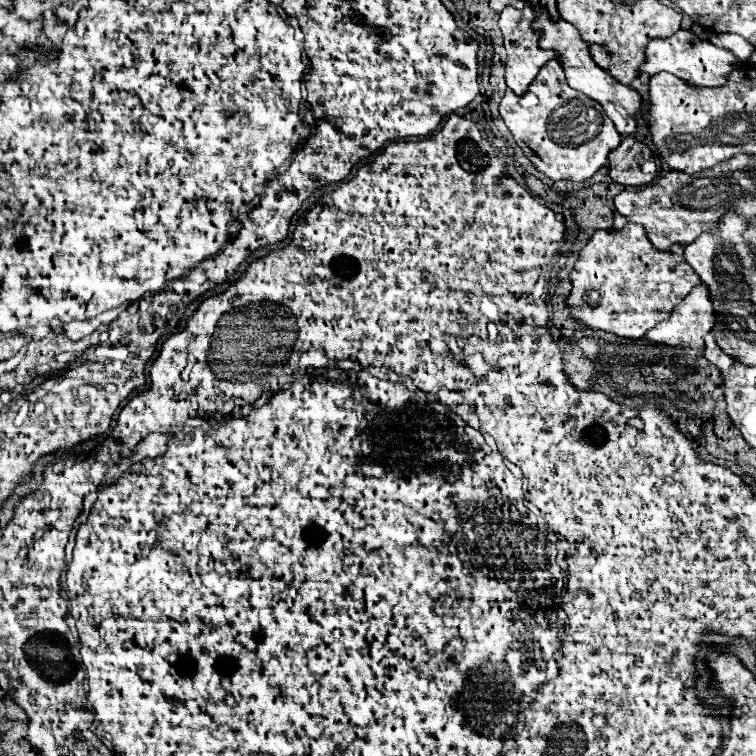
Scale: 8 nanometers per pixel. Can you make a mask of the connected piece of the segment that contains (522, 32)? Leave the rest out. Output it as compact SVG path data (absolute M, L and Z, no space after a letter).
M526 5L522 11L514 9L514 7L504 7L504 11L500 13L500 29L504 35L504 47L508 53L506 59L506 85L516 93L516 95L524 95L524 91L528 89L528 85L534 81L534 77L538 75L538 69L550 61L556 59L556 51L546 51L538 47L540 41L540 33L532 29L532 23L536 21L536 15L540 15L542 7L540 5Z

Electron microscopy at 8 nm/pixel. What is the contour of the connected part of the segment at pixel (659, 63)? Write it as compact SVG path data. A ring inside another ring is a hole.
M678 29L672 37L666 39L652 39L648 43L646 49L646 63L640 67L642 73L648 75L656 75L660 71L670 71L674 75L680 75L684 81L692 83L692 85L708 85L708 87L720 87L724 83L728 83L728 75L730 71L734 71L736 67L740 67L742 63L738 61L738 57L722 47L712 45L706 39L700 39L698 35L694 35L692 31L686 29Z

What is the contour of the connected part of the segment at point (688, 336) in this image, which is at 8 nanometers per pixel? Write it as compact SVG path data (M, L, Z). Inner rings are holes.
M704 285L692 289L686 299L674 307L672 311L672 317L660 325L656 325L652 331L648 331L646 339L652 341L652 343L666 343L666 345L680 345L684 349L690 349L692 353L686 353L684 361L674 361L676 365L692 365L694 361L694 353L700 353L702 347L704 347L704 335L712 331L716 319L714 319L714 309L712 309L712 303L710 303L710 297L708 297L708 289Z

